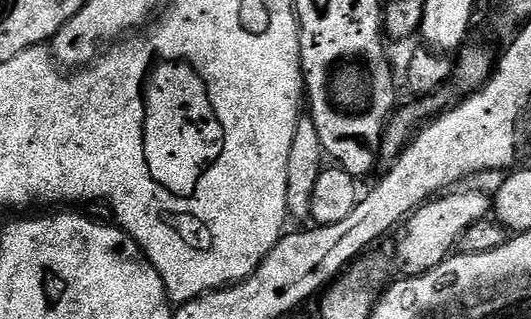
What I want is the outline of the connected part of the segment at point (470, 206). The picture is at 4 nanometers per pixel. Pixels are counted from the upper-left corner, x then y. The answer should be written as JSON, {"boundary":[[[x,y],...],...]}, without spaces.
{"boundary":[[[461,190],[431,198],[419,206],[397,231],[398,243],[394,246],[394,254],[398,257],[398,266],[403,275],[423,274],[436,268],[436,264],[455,253],[464,232],[468,232],[472,224],[491,217],[492,198],[489,193],[485,194],[482,190]]]}

